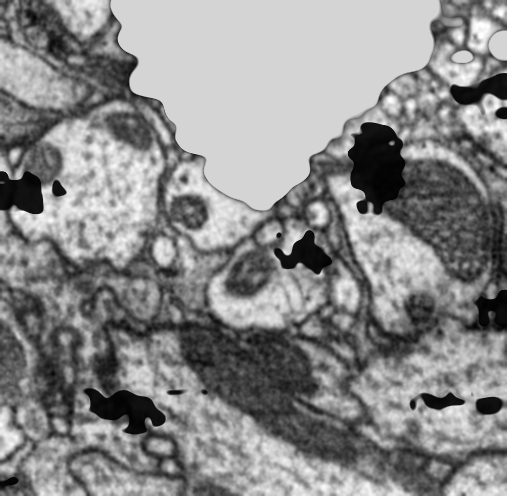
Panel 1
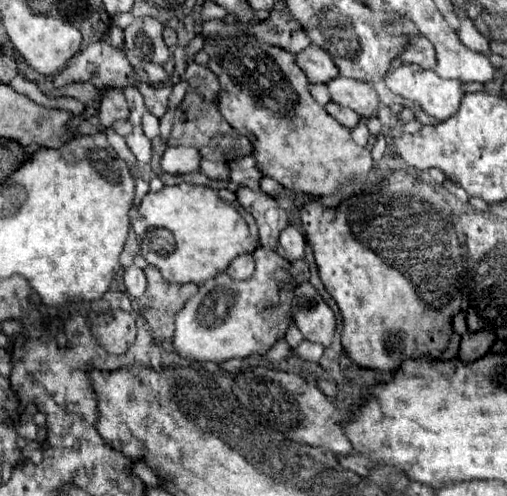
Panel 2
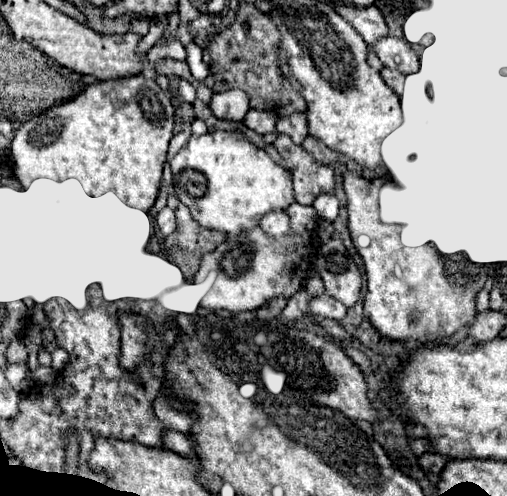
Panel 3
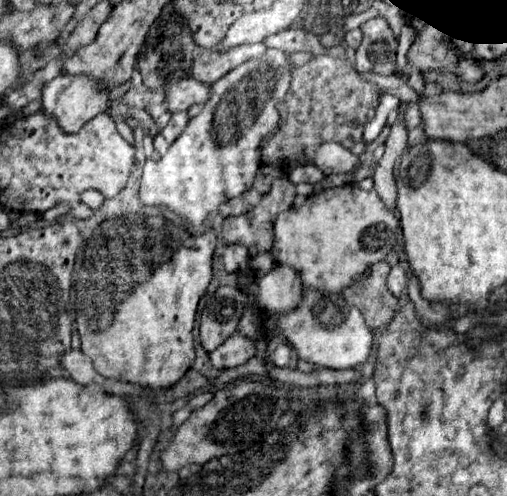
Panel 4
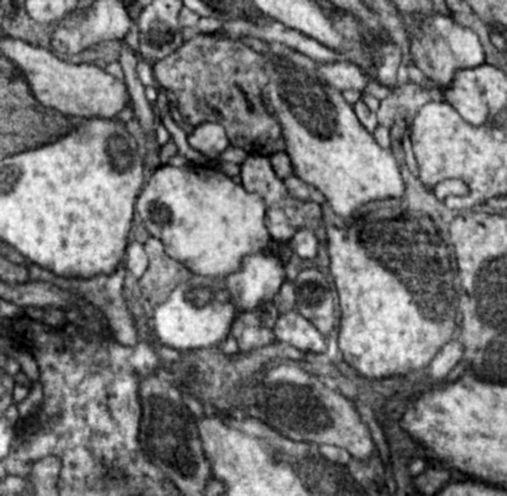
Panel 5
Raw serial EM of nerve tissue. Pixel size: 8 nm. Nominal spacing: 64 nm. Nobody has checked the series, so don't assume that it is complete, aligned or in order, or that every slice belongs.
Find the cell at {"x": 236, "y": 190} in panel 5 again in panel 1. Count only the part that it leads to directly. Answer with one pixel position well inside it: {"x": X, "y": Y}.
{"x": 218, "y": 198}

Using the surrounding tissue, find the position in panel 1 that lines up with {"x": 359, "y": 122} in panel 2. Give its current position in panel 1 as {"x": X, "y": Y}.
{"x": 388, "y": 95}

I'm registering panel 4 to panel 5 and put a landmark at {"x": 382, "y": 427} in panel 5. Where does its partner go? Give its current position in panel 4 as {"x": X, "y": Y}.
{"x": 147, "y": 442}

